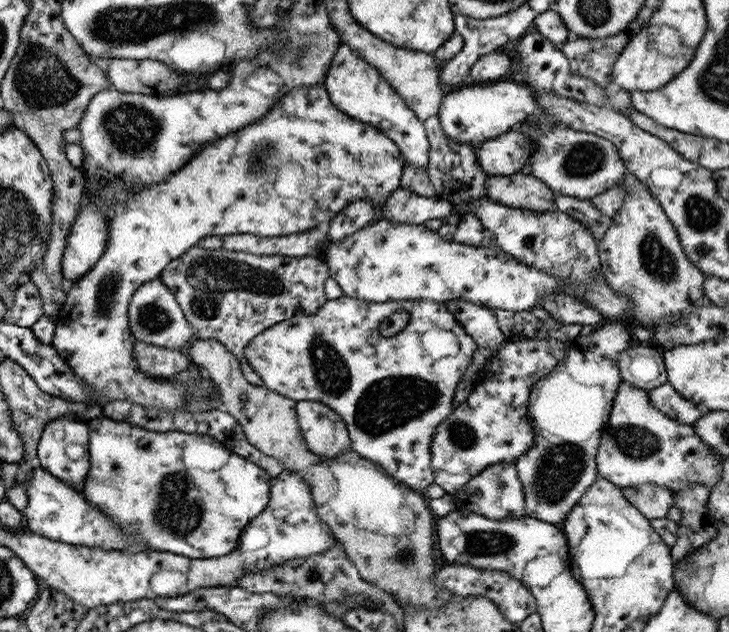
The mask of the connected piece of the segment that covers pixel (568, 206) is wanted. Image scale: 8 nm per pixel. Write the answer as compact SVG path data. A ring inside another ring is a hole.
M553 194L553 208L554 211L567 214L573 220L581 223L585 229L589 229L589 233L593 235L595 240L599 240L611 225L611 219L601 216L591 206L590 199L577 200L572 197Z

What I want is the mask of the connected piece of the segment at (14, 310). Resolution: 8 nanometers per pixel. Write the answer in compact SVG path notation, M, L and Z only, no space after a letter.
M24 281L20 284L13 294L13 304L11 304L11 308L7 310L7 312L9 313L9 315L5 318L7 322L20 328L31 328L34 322L37 322L39 318L44 316L42 300L36 286L29 281Z

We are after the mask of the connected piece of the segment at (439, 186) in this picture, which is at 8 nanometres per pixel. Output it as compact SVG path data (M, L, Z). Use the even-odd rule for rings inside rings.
M436 116L429 117L423 123L429 145L426 173L431 186L435 189L435 198L446 201L453 210L463 213L463 209L467 207L467 203L471 203L471 200L486 197L484 184L488 176L476 163L476 146L457 144L448 140L442 133Z

